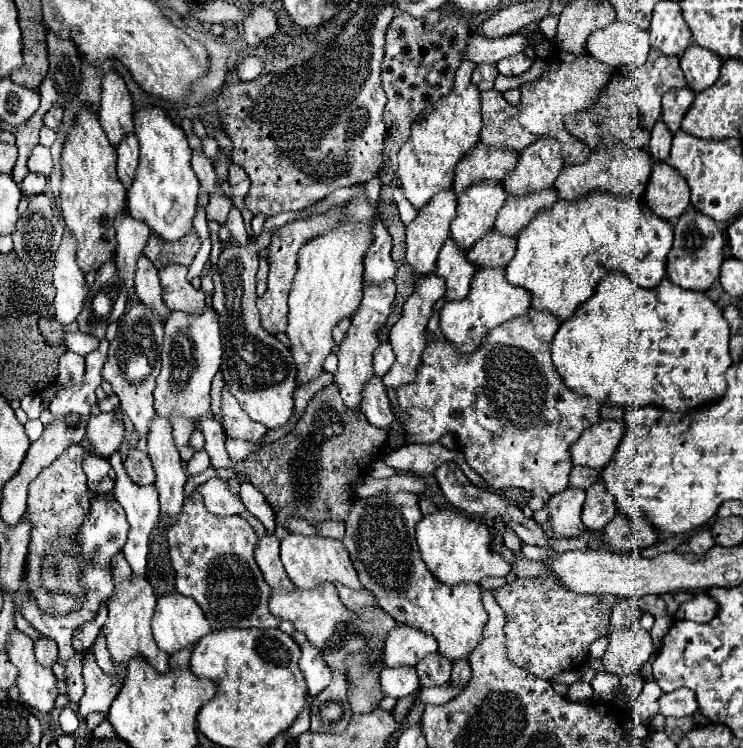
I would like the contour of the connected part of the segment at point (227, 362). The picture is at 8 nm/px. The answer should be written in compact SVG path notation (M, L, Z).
M262 231L256 239L252 239L244 247L232 247L224 245L220 261L214 271L214 297L212 297L212 307L218 313L220 319L220 335L222 335L222 365L220 371L224 375L224 383L230 387L230 393L238 399L246 415L268 429L278 429L282 427L290 415L292 415L292 393L296 389L296 365L292 363L292 353L284 343L280 343L274 335L270 335L262 325L260 325L260 311L256 307L256 291L254 291L254 279L256 279L256 269L258 269L258 251L268 245L272 231Z

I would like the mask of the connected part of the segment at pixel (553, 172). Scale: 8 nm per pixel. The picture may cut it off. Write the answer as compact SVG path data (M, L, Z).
M548 137L538 139L520 153L514 171L504 177L504 191L508 195L522 197L534 191L550 189L554 187L554 181L562 167L564 161L560 159L560 143Z

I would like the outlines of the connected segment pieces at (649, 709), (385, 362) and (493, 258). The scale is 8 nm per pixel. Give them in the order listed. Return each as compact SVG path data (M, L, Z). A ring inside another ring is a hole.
M646 681L642 695L631 706L631 717L634 723L638 720L646 722L660 713L660 707L658 707L658 697L660 695L662 695L660 687L656 687L654 681Z
M380 343L378 349L374 351L374 373L378 377L386 375L388 369L392 367L392 363L394 363L394 351L392 351L390 343Z
M490 231L476 247L466 253L466 259L478 269L486 267L506 267L516 251L516 239L504 239L504 235L496 235Z

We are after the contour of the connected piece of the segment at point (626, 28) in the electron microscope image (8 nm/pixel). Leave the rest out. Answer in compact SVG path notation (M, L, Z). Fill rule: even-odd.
M614 21L588 37L586 51L610 67L642 67L650 51L650 41L644 29L638 29L632 23L624 25Z

